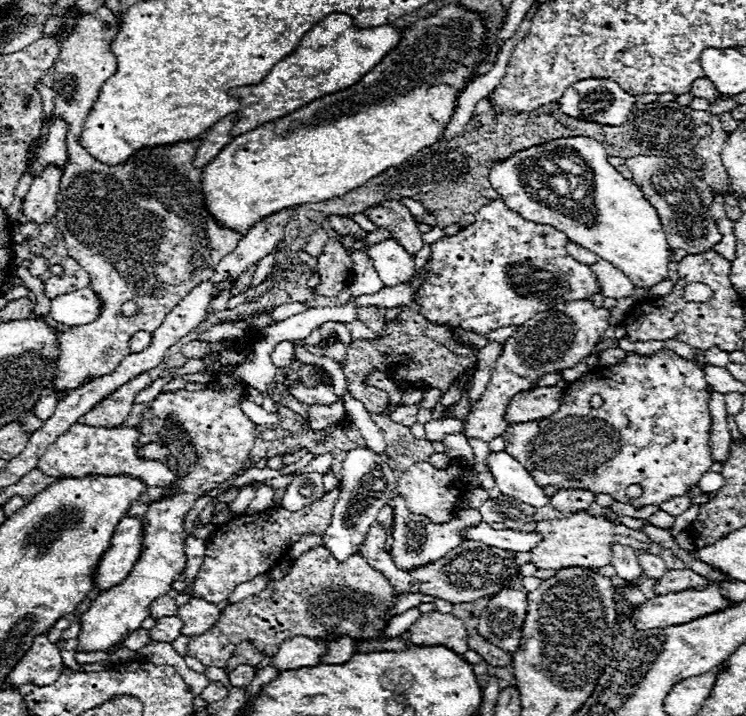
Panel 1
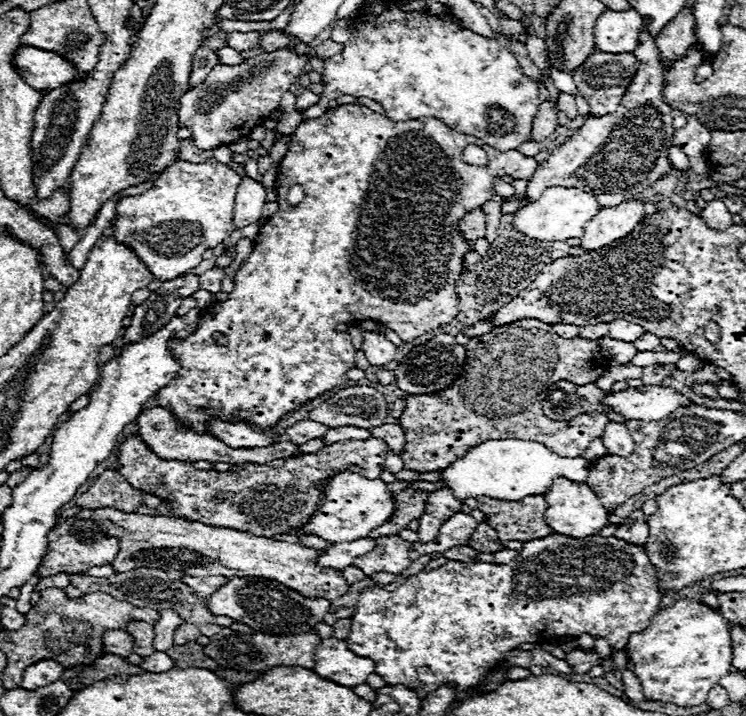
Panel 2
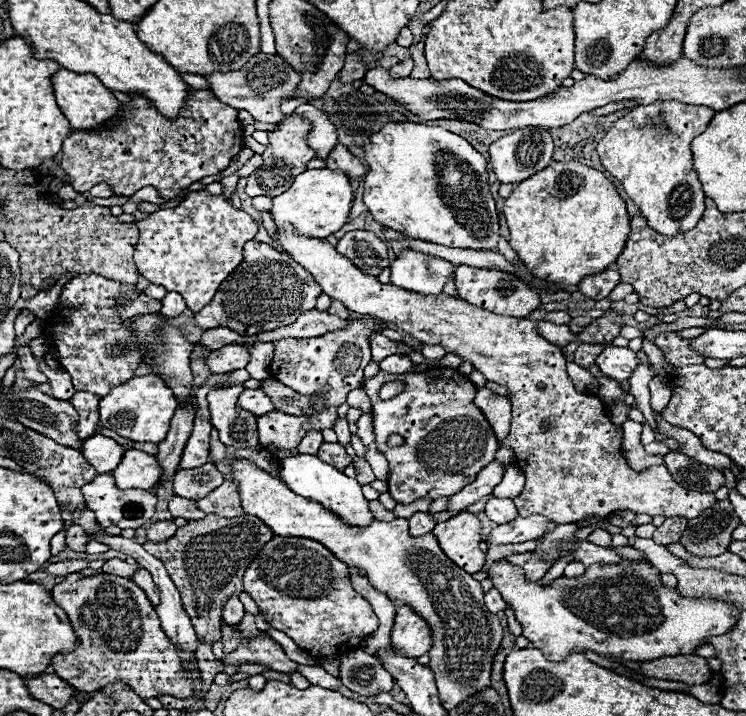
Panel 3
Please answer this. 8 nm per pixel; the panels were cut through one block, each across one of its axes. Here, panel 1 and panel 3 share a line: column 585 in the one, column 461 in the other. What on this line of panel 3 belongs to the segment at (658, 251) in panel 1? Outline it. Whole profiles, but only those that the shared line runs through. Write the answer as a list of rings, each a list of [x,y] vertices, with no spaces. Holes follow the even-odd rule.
[[[388,122],[364,144],[364,160],[370,166],[364,176],[364,204],[374,220],[396,232],[408,232],[420,240],[432,240],[436,244],[452,248],[492,248],[498,244],[498,214],[496,202],[490,194],[488,162],[472,148],[462,136],[448,132],[440,126],[428,126],[418,122]]]

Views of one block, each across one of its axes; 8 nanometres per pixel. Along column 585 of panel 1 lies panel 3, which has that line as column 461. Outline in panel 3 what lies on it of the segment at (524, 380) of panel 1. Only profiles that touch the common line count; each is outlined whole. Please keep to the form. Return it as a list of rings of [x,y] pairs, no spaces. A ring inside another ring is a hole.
[[[288,228],[284,232],[278,230],[276,234],[278,234],[276,242],[316,278],[316,282],[330,298],[340,300],[348,310],[364,316],[376,316],[378,320],[396,324],[404,330],[404,334],[414,336],[422,344],[442,346],[446,354],[456,354],[462,360],[468,360],[474,366],[474,370],[478,370],[486,380],[508,388],[510,392],[508,398],[512,402],[512,424],[508,436],[502,440],[502,446],[512,448],[516,460],[514,464],[526,476],[526,486],[522,494],[514,498],[520,516],[540,514],[552,520],[554,524],[568,524],[568,522],[580,522],[588,516],[608,518],[614,512],[630,510],[634,514],[650,514],[664,518],[678,516],[692,520],[716,502],[716,496],[712,492],[694,492],[676,484],[670,472],[664,468],[664,464],[652,466],[644,472],[636,472],[628,466],[620,448],[622,434],[616,434],[616,426],[610,422],[606,406],[600,402],[598,396],[576,392],[572,380],[566,374],[566,360],[562,356],[562,348],[548,342],[536,332],[538,326],[536,320],[484,312],[460,298],[446,294],[416,296],[416,292],[412,294],[408,290],[396,288],[394,284],[382,284],[378,278],[362,274],[346,256],[340,256],[336,248],[326,240],[296,236],[294,232],[288,232]]]

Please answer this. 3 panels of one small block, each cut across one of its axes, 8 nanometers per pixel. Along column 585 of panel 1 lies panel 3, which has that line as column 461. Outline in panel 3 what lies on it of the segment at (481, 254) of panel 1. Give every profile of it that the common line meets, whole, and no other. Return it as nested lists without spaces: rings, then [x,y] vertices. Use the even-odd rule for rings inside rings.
[[[460,264],[454,272],[454,284],[456,284],[456,292],[458,292],[456,298],[466,300],[478,308],[484,308],[484,310],[500,314],[500,316],[526,318],[532,310],[536,310],[540,306],[538,292],[510,272],[500,272],[500,270],[490,270],[490,268],[472,268],[472,266]]]

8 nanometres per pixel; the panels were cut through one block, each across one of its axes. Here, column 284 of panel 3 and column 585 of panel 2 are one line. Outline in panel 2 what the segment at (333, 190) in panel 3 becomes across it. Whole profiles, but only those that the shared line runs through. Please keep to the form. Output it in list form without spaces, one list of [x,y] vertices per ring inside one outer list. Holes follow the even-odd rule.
[[[554,186],[546,190],[534,204],[528,204],[526,208],[518,210],[514,218],[514,228],[518,228],[524,236],[530,236],[534,240],[546,240],[546,242],[582,238],[586,222],[592,220],[598,212],[600,212],[600,204],[594,194],[584,192],[580,188]]]

